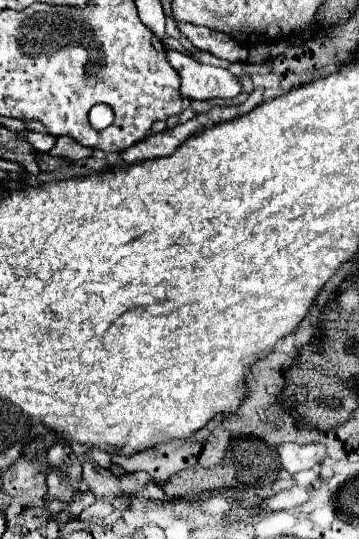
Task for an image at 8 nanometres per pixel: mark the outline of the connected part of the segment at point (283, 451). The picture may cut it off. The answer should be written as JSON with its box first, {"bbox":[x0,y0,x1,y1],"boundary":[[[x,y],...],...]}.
{"bbox":[278,443,326,473],"boundary":[[[284,443],[278,447],[278,455],[282,461],[282,467],[288,473],[298,473],[302,469],[310,469],[318,463],[324,461],[326,457],[326,447],[316,443],[316,445],[296,445],[296,443]]]}

